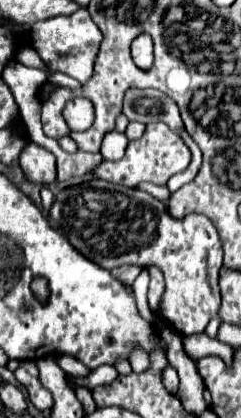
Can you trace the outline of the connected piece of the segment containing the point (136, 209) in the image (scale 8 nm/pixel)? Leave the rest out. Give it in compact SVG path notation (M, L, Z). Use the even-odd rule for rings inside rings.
M91 179L61 189L49 209L49 219L61 227L61 233L81 255L85 255L89 261L97 263L103 269L113 269L121 265L139 265L147 269L151 265L157 265L165 279L165 291L157 315L163 317L163 323L173 327L177 333L183 335L201 333L207 327L207 323L213 317L217 317L221 305L217 277L219 277L219 267L223 265L223 249L215 227L205 215L191 213L185 215L183 219L175 219L169 215L169 211L159 199L151 197L141 189L131 189L125 185L111 185L109 181Z

